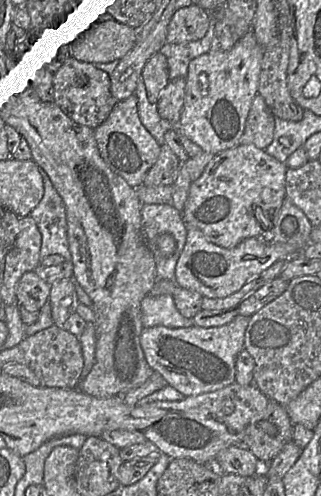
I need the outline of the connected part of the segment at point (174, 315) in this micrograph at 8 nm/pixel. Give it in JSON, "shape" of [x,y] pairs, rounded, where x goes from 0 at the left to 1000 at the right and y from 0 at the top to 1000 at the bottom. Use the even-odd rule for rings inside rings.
{"shape":[[[461,593],[452,597],[439,609],[439,645],[449,661],[601,657],[598,641],[579,641],[555,627],[536,595],[474,597]]]}

